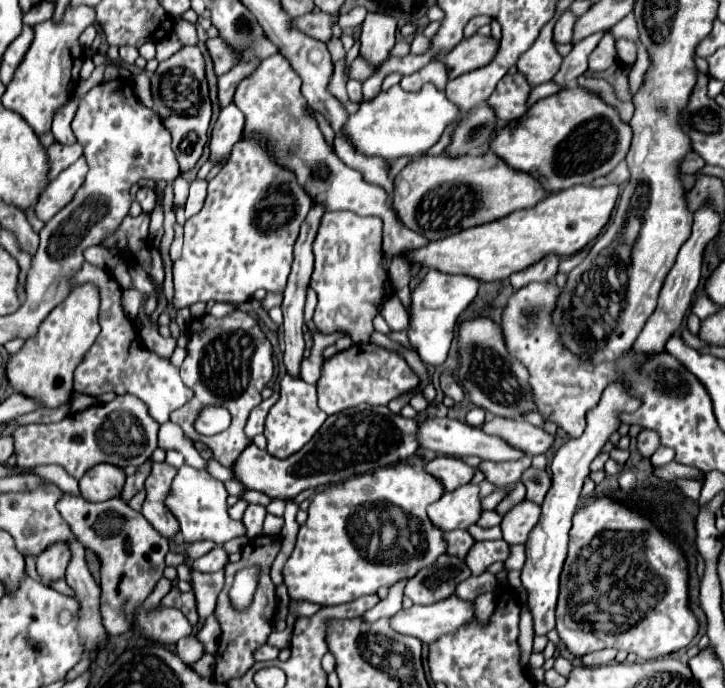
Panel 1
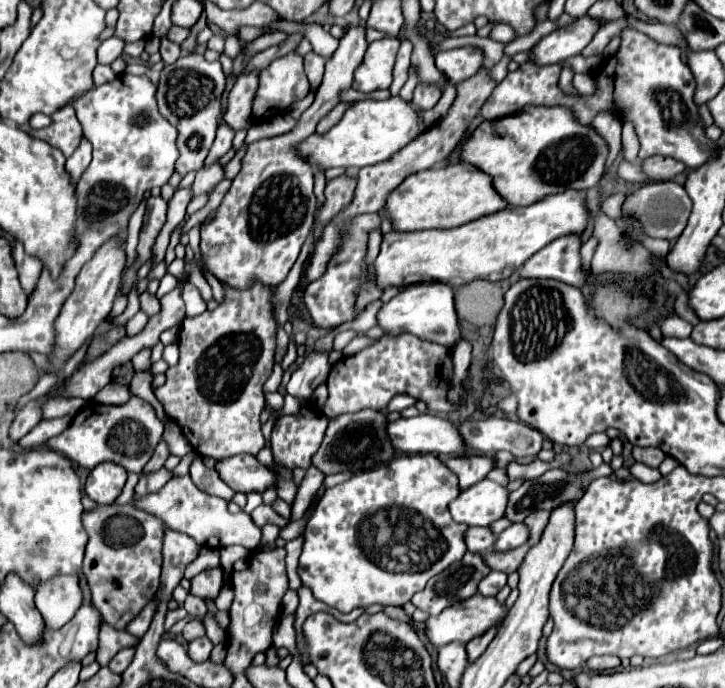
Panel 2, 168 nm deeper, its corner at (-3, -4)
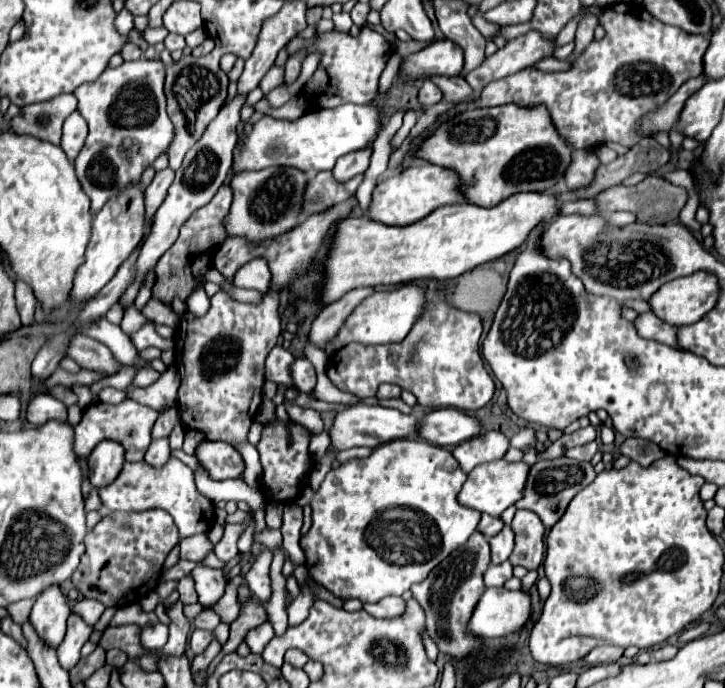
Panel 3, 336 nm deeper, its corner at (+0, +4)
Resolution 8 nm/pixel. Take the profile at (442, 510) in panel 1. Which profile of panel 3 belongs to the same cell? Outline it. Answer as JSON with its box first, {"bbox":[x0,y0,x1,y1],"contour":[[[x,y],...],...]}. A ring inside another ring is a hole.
{"bbox":[457,460,529,516],"contour":[[[495,460],[495,462],[479,464],[479,466],[467,476],[467,482],[463,484],[457,500],[459,500],[463,506],[473,508],[473,510],[477,510],[477,512],[485,512],[485,514],[491,514],[491,516],[501,516],[501,512],[503,512],[505,508],[509,508],[511,504],[515,504],[515,502],[523,496],[527,472],[529,472],[529,466],[523,464],[523,462],[509,464],[509,462],[505,462],[505,460]]]}

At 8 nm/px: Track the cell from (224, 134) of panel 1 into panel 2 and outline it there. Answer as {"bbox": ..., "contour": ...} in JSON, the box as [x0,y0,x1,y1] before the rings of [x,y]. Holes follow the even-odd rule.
{"bbox":[224,70,260,130],"contour":[[[258,70],[244,72],[244,76],[238,76],[228,96],[228,110],[224,118],[234,130],[240,130],[252,124],[252,102],[258,90],[258,76],[260,76]]]}

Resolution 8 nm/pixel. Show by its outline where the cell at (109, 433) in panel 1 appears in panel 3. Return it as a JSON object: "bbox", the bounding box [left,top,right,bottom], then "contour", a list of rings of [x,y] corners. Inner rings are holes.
{"bbox":[73,400,159,462],"contour":[[[123,400],[121,404],[93,402],[89,408],[85,408],[81,422],[77,426],[73,426],[73,430],[75,430],[73,450],[79,458],[87,458],[91,454],[91,450],[97,446],[97,442],[115,440],[125,448],[127,462],[139,462],[139,460],[143,460],[143,456],[151,444],[151,428],[153,428],[157,416],[159,416],[157,410],[153,410],[149,406],[141,406],[133,400]]]}

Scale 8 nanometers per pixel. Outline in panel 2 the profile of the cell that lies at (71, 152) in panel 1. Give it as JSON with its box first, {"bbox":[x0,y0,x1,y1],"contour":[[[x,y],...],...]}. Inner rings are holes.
{"bbox":[28,106,82,156],"contour":[[[64,106],[56,110],[52,116],[52,124],[42,128],[42,130],[30,130],[28,134],[40,140],[46,140],[50,146],[58,148],[64,156],[70,156],[76,150],[76,144],[80,142],[82,128],[80,122],[76,120],[76,114],[72,112],[70,106]]]}

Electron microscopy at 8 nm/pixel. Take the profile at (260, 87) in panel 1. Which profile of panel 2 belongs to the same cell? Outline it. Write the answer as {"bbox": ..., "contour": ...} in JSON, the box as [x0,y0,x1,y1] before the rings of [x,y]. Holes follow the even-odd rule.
{"bbox":[252,52,308,120],"contour":[[[290,52],[262,70],[260,88],[252,106],[252,114],[258,120],[272,118],[288,110],[292,102],[302,100],[306,94],[308,78],[304,74],[302,56]]]}

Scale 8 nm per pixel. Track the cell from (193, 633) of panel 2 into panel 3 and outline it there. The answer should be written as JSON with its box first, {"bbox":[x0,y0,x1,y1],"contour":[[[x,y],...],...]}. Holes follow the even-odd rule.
{"bbox":[193,610,221,630],"contour":[[[203,610],[203,612],[199,612],[199,614],[195,616],[195,620],[193,620],[195,628],[201,628],[201,630],[215,630],[215,626],[217,626],[219,622],[221,622],[221,620],[219,620],[219,616],[217,616],[213,610]]]}

